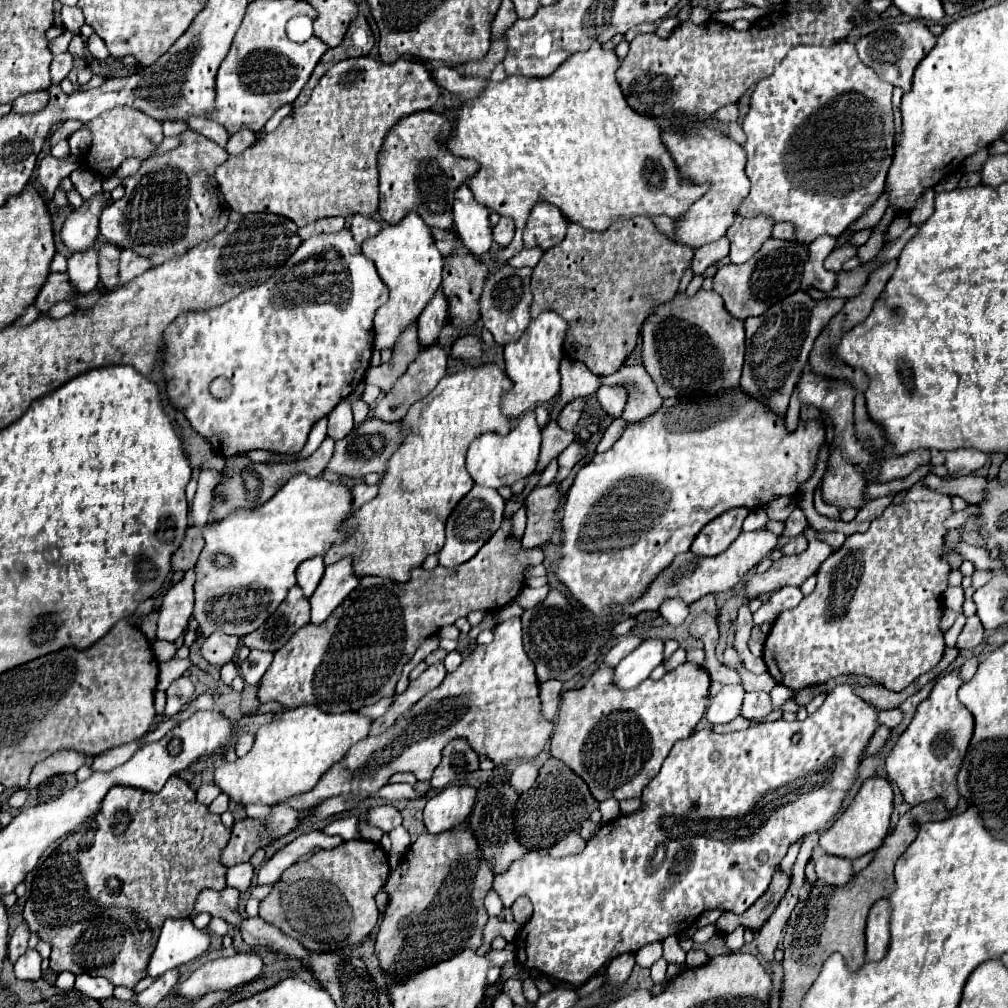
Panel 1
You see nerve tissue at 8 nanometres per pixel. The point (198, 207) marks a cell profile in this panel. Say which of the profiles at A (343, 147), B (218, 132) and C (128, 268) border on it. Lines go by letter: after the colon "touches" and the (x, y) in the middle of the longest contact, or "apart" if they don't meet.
A: touches (218, 186)
B: touches (206, 137)
C: touches (140, 254)

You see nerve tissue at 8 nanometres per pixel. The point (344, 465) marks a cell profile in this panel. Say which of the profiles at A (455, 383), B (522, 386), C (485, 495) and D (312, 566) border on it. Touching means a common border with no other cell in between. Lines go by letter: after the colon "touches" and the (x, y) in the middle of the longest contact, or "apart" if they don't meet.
A: touches (398, 449)
B: apart
C: apart
D: apart

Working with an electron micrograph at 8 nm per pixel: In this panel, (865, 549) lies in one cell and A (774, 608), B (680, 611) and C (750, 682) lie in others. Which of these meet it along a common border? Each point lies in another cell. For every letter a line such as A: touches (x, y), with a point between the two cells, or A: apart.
A: touches (788, 608)
B: apart
C: touches (771, 676)

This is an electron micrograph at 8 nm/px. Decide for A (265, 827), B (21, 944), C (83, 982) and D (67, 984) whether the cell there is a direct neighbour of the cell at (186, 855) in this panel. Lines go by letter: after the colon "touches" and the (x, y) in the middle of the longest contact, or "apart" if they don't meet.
A: touches (223, 850)
B: touches (27, 927)
C: touches (97, 976)
D: touches (68, 971)

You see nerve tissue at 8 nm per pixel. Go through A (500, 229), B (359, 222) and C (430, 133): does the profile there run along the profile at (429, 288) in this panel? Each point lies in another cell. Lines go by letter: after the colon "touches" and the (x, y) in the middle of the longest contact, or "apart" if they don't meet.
A: apart
B: touches (374, 235)
C: touches (406, 215)

